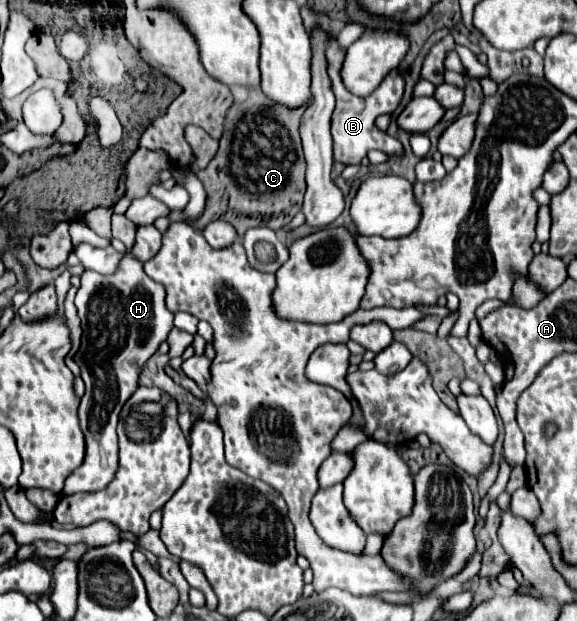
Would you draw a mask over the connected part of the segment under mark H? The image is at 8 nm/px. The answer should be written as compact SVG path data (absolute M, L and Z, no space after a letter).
M126 255L114 275L100 275L96 271L84 271L82 273L82 285L76 293L76 309L78 317L82 321L82 345L78 355L74 357L76 365L82 371L82 379L86 383L86 393L80 401L78 417L80 427L86 437L86 457L80 467L76 467L64 485L64 495L80 493L80 491L100 491L102 487L108 487L108 483L116 475L118 467L118 415L122 411L122 405L126 399L136 391L140 373L146 365L146 361L158 351L160 343L166 341L170 329L174 327L174 315L164 305L164 287L160 283L154 283L142 269L142 263L134 259L132 255Z

